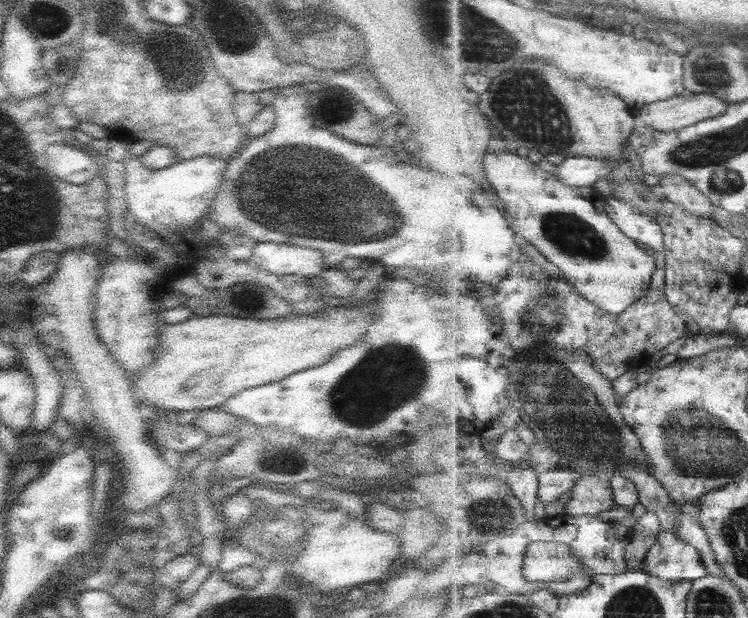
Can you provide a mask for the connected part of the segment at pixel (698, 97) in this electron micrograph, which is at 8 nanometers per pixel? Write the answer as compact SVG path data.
M686 93L646 105L637 111L648 126L662 132L682 131L704 120L722 116L731 104L714 94Z

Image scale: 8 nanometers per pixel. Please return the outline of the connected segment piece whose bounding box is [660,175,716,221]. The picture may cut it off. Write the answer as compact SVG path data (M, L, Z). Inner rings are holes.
M662 176L660 185L664 187L664 197L669 202L681 205L685 210L694 213L695 216L716 221L714 202L684 176Z

